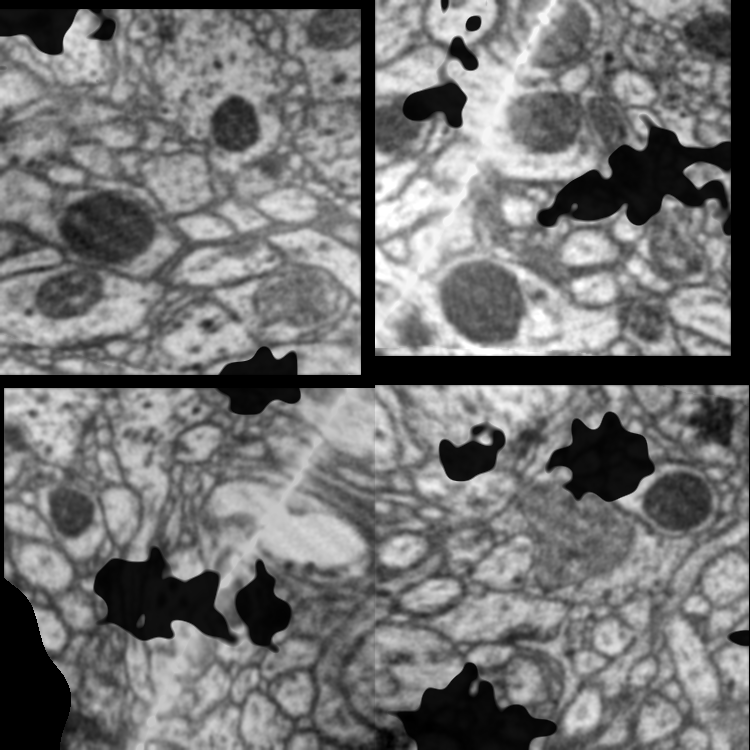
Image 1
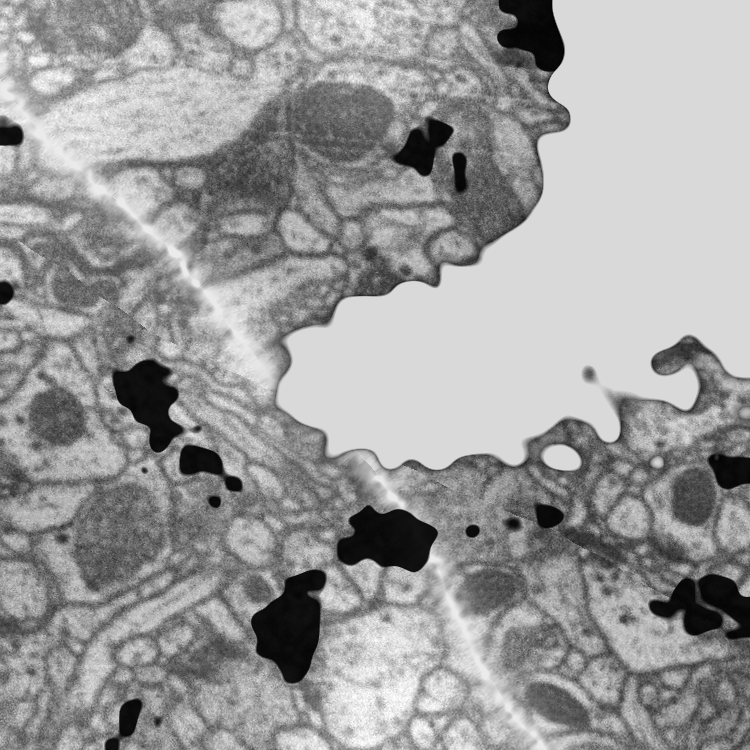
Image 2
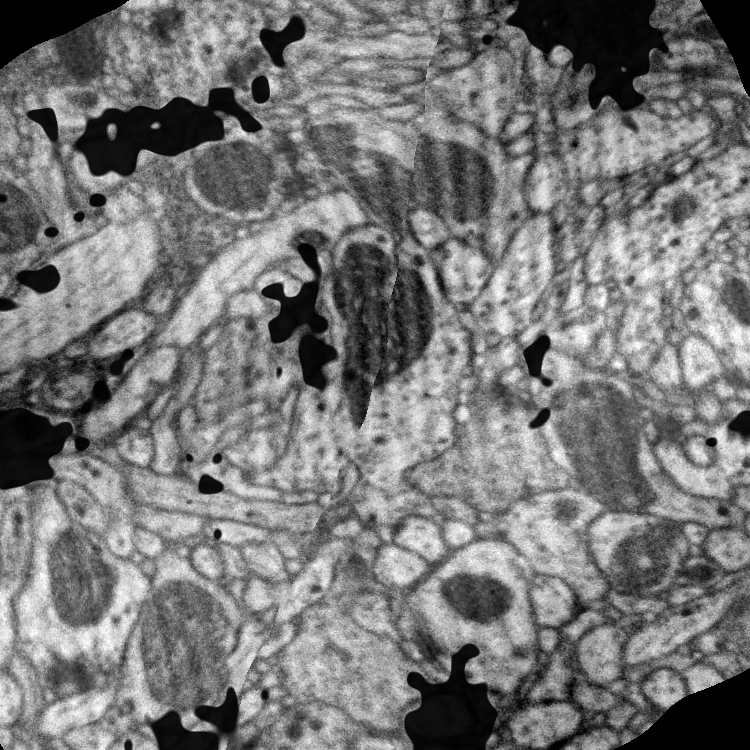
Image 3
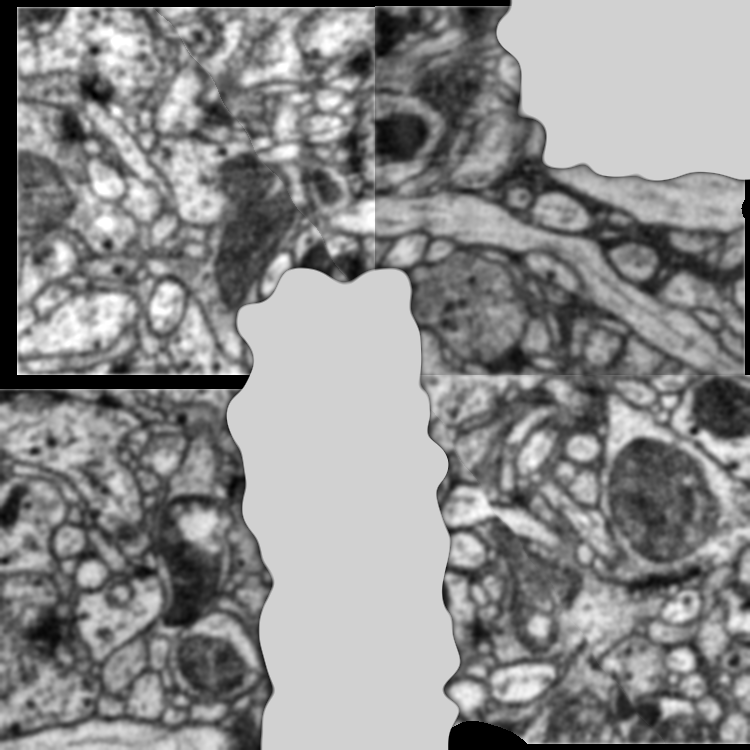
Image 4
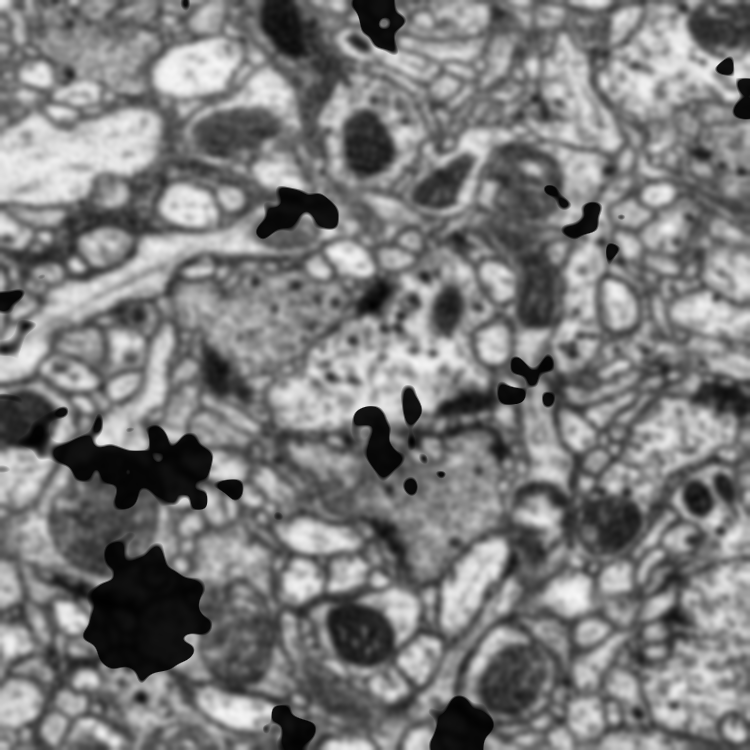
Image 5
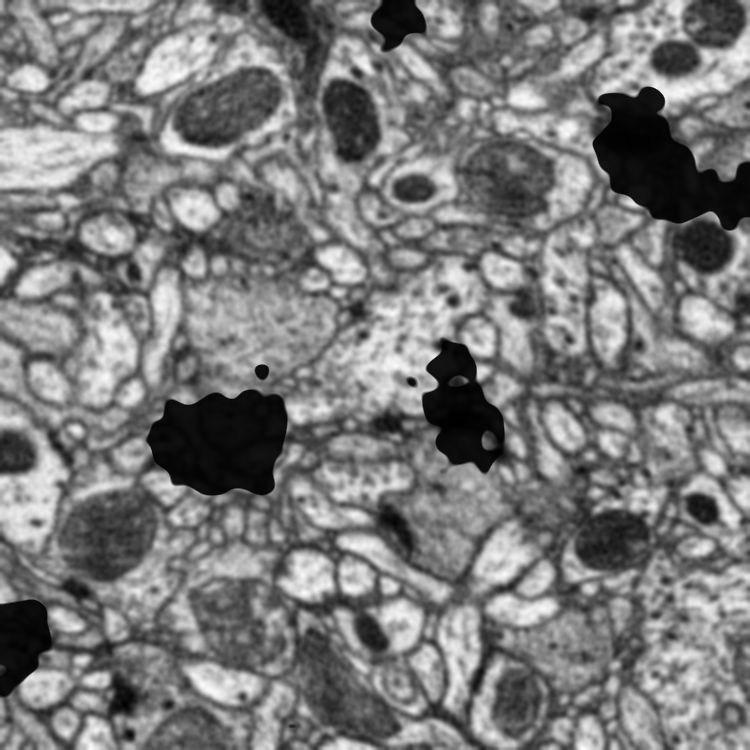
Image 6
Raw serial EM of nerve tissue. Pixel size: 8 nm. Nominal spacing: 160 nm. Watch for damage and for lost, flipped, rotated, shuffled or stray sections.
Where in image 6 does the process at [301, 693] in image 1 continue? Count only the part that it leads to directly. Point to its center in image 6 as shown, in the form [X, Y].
[429, 666]

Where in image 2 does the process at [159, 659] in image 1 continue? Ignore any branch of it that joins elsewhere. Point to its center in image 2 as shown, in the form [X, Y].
[604, 679]

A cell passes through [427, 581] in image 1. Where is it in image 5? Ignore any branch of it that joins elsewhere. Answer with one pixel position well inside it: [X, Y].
[302, 582]

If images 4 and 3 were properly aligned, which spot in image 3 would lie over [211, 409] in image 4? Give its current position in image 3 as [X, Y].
[511, 310]

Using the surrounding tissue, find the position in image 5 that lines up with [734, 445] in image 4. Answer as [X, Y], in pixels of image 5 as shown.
[25, 452]

